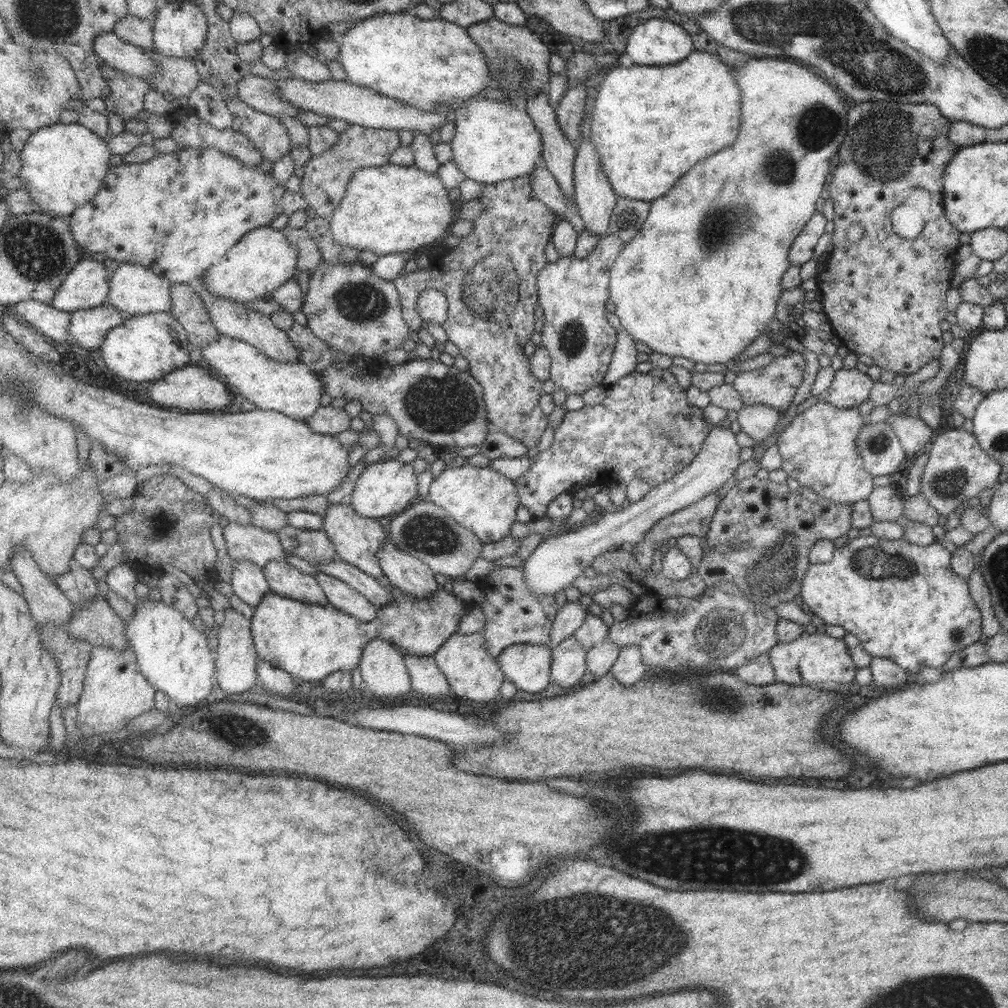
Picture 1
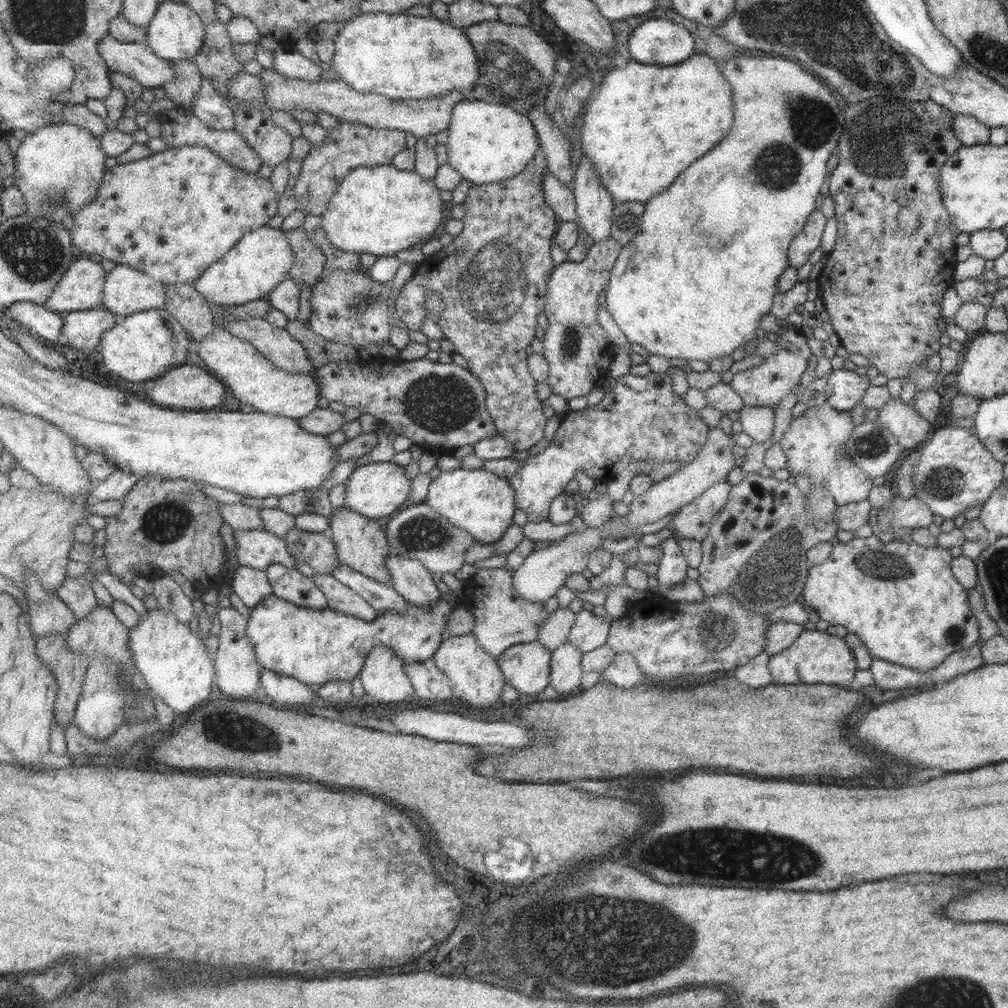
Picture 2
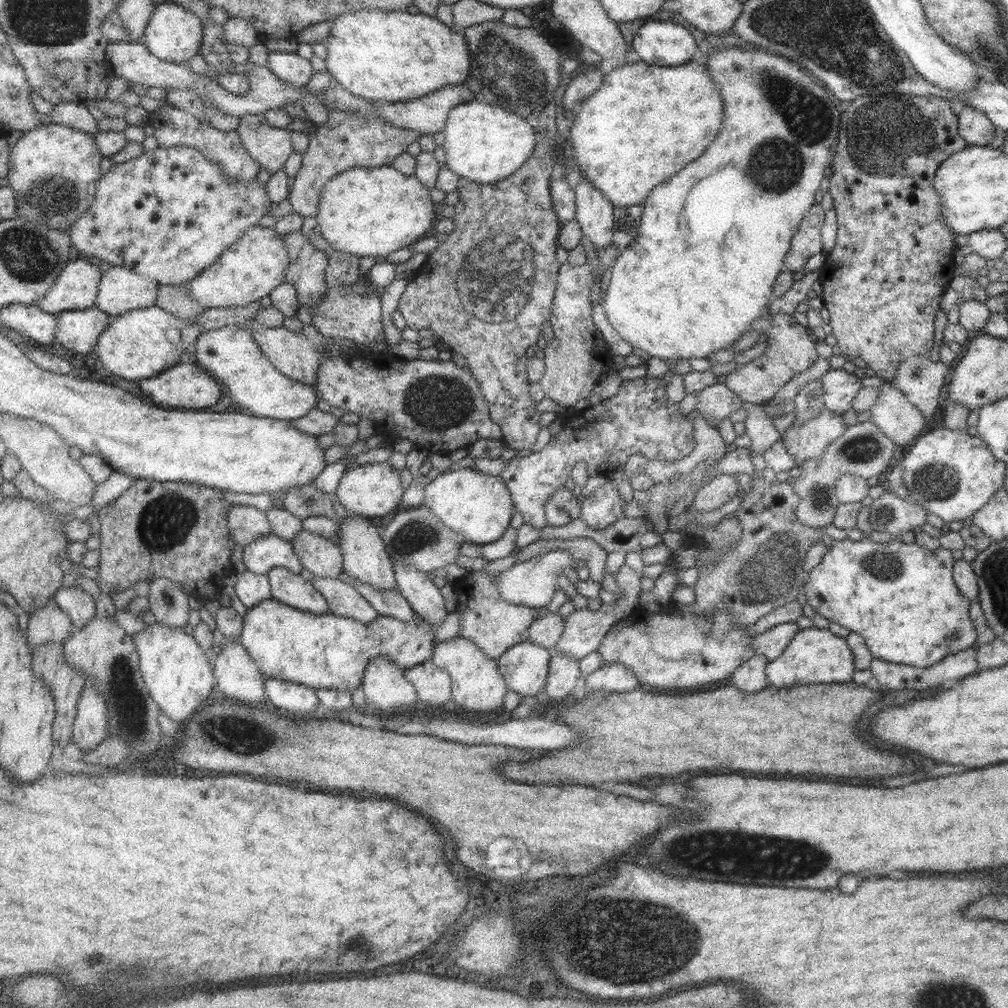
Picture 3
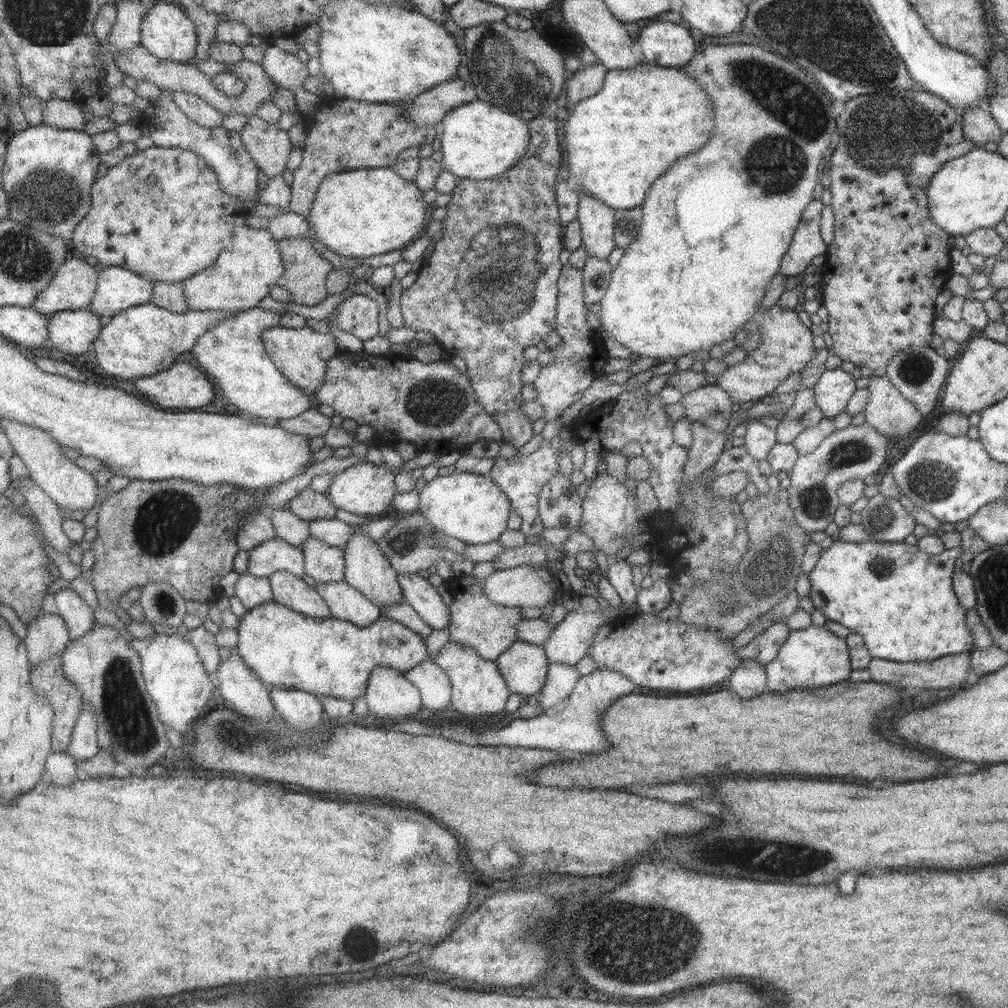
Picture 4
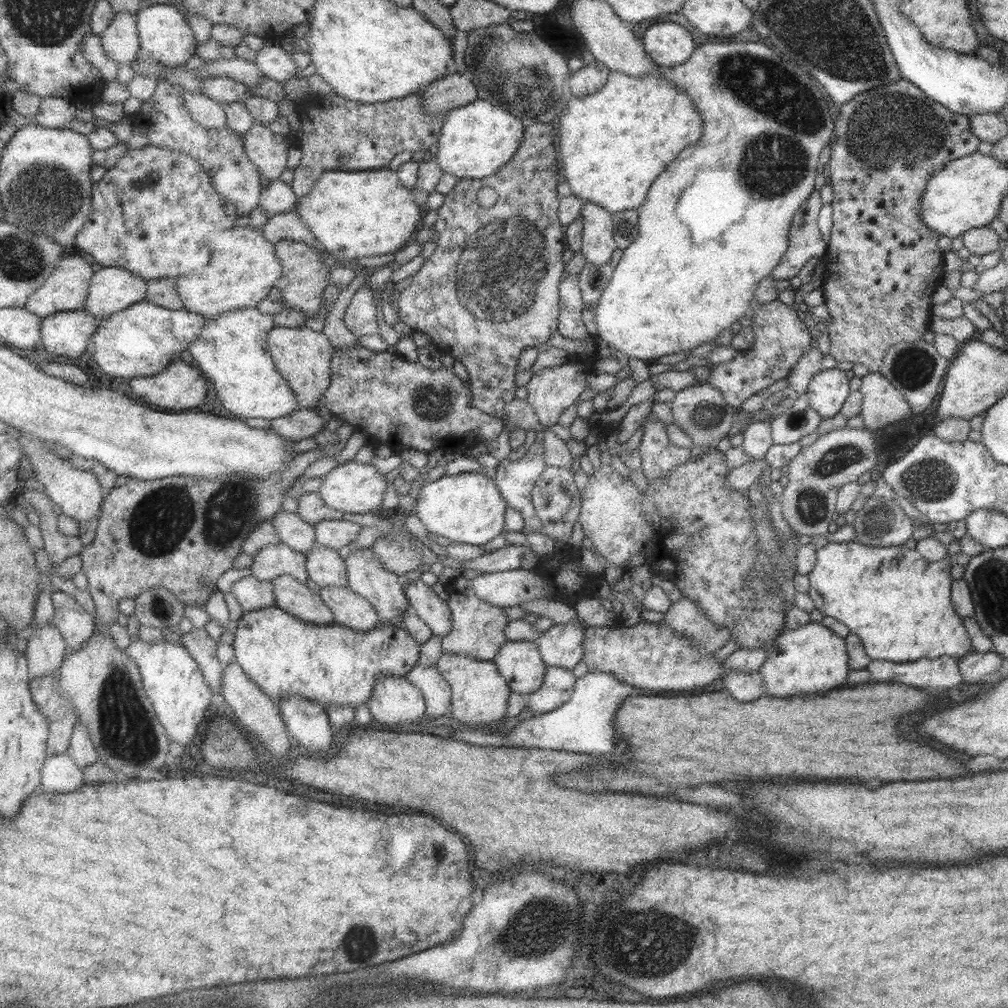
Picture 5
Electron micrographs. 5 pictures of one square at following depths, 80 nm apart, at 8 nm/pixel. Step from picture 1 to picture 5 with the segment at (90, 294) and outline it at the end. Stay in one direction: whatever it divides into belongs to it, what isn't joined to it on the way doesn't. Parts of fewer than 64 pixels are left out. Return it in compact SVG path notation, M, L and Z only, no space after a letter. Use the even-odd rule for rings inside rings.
M83 254L66 256L49 277L49 280L33 294L26 307L43 319L63 311L83 310L86 308L95 273L95 267L83 258Z

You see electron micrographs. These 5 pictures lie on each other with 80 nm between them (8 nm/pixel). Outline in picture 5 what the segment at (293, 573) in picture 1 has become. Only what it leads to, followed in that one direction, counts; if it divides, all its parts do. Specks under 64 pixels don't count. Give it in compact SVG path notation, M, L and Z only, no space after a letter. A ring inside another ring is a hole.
M282 574L271 580L275 606L301 622L315 626L329 626L334 623L330 609L320 600L320 596L295 580Z

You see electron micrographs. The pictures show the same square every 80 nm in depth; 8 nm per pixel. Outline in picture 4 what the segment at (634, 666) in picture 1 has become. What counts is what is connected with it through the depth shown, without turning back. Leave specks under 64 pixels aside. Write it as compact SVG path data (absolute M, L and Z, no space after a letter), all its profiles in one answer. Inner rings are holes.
M599 670L585 676L578 676L577 682L568 696L568 703L564 709L548 717L539 712L532 718L518 718L510 721L499 730L485 730L477 732L477 744L481 746L506 746L536 748L541 750L564 750L571 752L593 753L602 751L607 743L601 732L598 716L615 700L623 695L628 695L635 690L635 683L631 682L624 674L614 670Z

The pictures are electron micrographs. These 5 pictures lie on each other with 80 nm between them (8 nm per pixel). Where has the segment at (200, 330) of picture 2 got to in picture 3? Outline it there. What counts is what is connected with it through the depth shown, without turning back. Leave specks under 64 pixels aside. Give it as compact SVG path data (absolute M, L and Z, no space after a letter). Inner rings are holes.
M188 283L160 285L156 305L170 311L177 318L192 322L205 308L191 298L189 287Z

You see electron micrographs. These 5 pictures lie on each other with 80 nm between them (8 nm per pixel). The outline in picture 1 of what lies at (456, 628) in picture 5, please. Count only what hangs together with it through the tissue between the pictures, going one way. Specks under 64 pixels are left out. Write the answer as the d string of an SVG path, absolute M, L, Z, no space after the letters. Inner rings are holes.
M498 567L486 577L480 577L479 586L481 586L484 602L481 606L477 604L477 608L483 612L485 625L481 632L490 656L496 658L501 654L501 650L510 644L529 643L543 646L548 644L551 625L558 608L555 606L553 595L533 595L529 592L521 567Z

